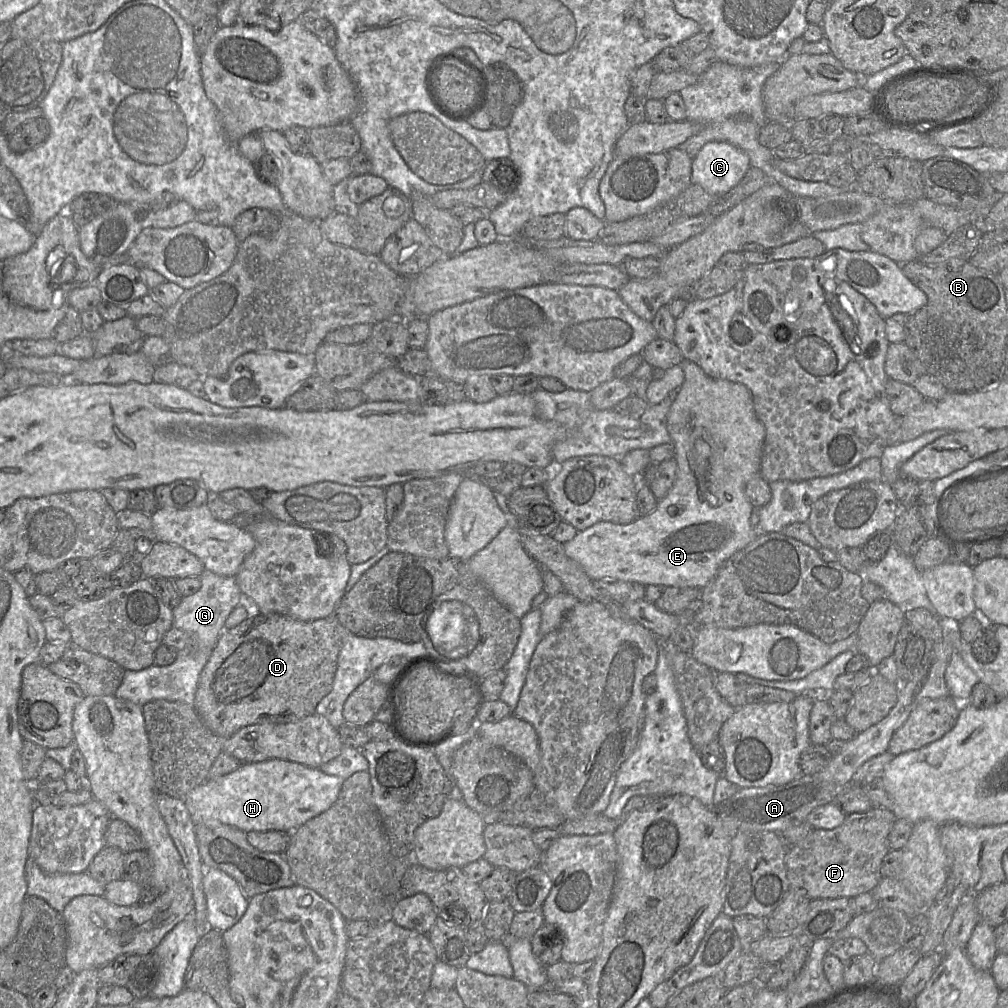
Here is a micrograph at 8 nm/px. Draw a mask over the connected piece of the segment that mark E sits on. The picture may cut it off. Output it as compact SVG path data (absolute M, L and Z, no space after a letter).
M682 359L681 367L684 370L685 379L680 388L673 393L674 400L667 414L667 430L674 445L674 458L677 462L677 471L674 484L665 498L658 500L656 509L645 517L637 518L629 524L614 524L611 522L598 522L584 531L577 531L577 535L563 544L566 555L581 565L587 576L592 581L597 580L621 580L626 582L638 582L643 586L658 585L666 587L688 588L695 587L702 589L716 576L719 568L733 554L744 549L759 534L751 526L750 517L753 506L745 495L747 482L760 475L761 458L765 440L765 426L758 419L753 398L750 390L741 383L716 379L707 375L698 365L692 361Z

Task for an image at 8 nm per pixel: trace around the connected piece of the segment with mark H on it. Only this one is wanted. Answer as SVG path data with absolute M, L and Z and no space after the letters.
M272 759L242 763L235 771L206 780L183 798L194 824L217 820L244 832L293 832L327 811L337 800L345 779L323 773L319 768Z

